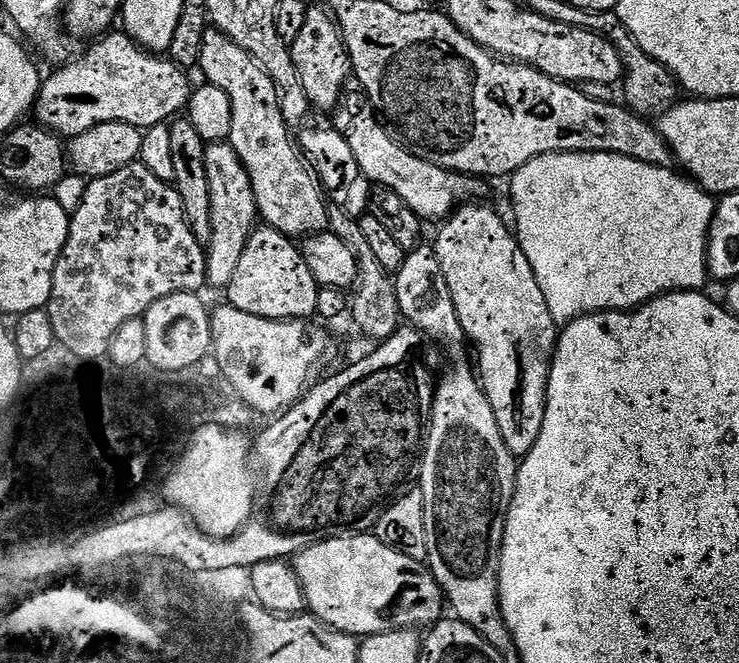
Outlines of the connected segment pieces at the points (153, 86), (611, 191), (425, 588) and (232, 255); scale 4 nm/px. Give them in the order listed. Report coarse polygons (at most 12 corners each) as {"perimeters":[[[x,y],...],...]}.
{"perimeters":[[[109,31],[41,83],[34,116],[71,138],[187,109],[189,73]],[[622,154],[512,173],[563,326],[709,283],[717,201]],[[374,534],[294,557],[307,611],[363,638],[446,612],[421,561]],[[227,142],[204,150],[207,283],[227,289],[258,224],[250,176]]]}

